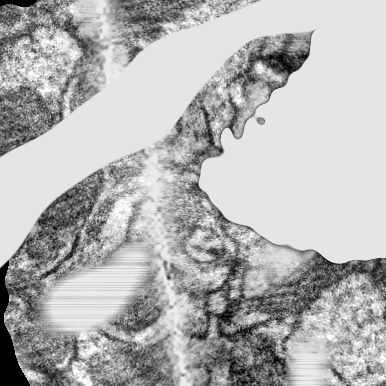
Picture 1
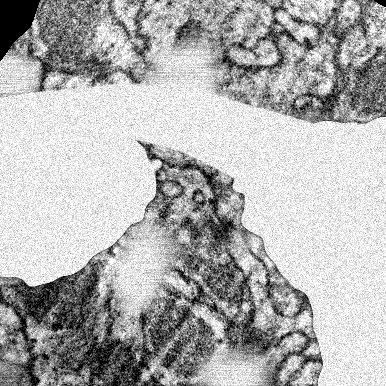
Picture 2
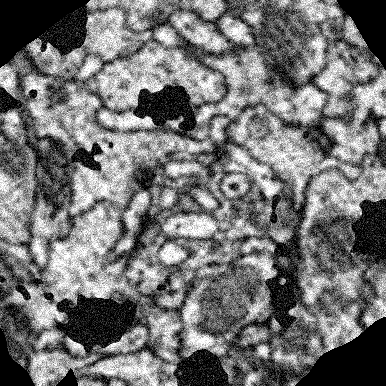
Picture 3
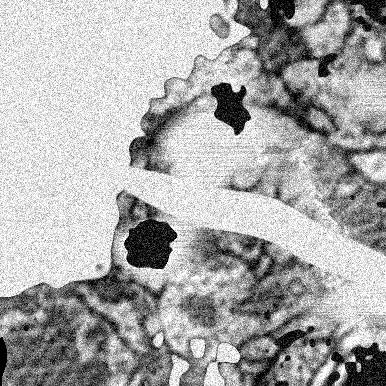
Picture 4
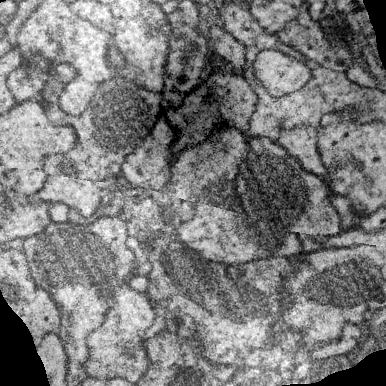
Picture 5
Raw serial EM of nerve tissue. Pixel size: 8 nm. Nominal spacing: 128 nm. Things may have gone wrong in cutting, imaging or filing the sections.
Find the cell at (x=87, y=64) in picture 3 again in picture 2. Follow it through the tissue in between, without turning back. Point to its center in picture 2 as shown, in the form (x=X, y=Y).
(x=307, y=35)

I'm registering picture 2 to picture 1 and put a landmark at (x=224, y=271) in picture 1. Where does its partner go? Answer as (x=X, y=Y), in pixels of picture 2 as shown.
(x=229, y=251)

